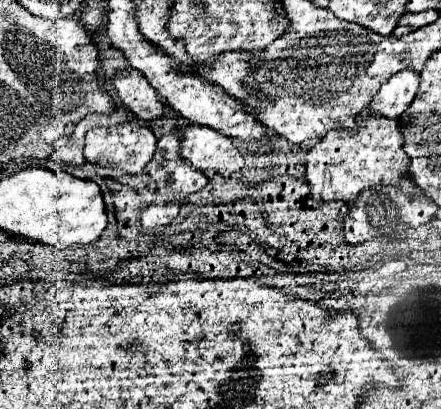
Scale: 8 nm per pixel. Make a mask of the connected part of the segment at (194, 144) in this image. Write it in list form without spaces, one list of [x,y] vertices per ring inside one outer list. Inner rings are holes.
[[[179,119],[175,127],[181,129],[181,157],[195,169],[215,171],[229,177],[243,167],[247,157],[239,149],[229,147],[229,137],[209,127],[185,123],[185,119]]]

